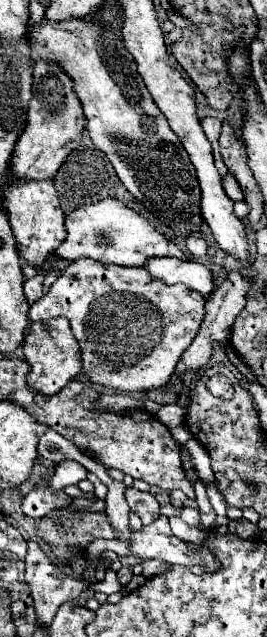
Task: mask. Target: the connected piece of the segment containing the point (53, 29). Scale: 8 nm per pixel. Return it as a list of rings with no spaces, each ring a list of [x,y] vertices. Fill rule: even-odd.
[[[42,18],[40,24],[32,20],[28,22],[28,42],[34,60],[56,62],[72,78],[74,92],[84,108],[88,134],[92,142],[108,156],[126,190],[176,234],[188,236],[192,234],[192,230],[202,230],[204,222],[200,216],[200,184],[196,178],[196,170],[188,158],[188,152],[184,150],[178,136],[172,132],[164,114],[158,110],[150,92],[146,90],[142,76],[136,70],[136,62],[126,50],[122,38],[92,20],[66,18],[62,22],[50,22]]]

